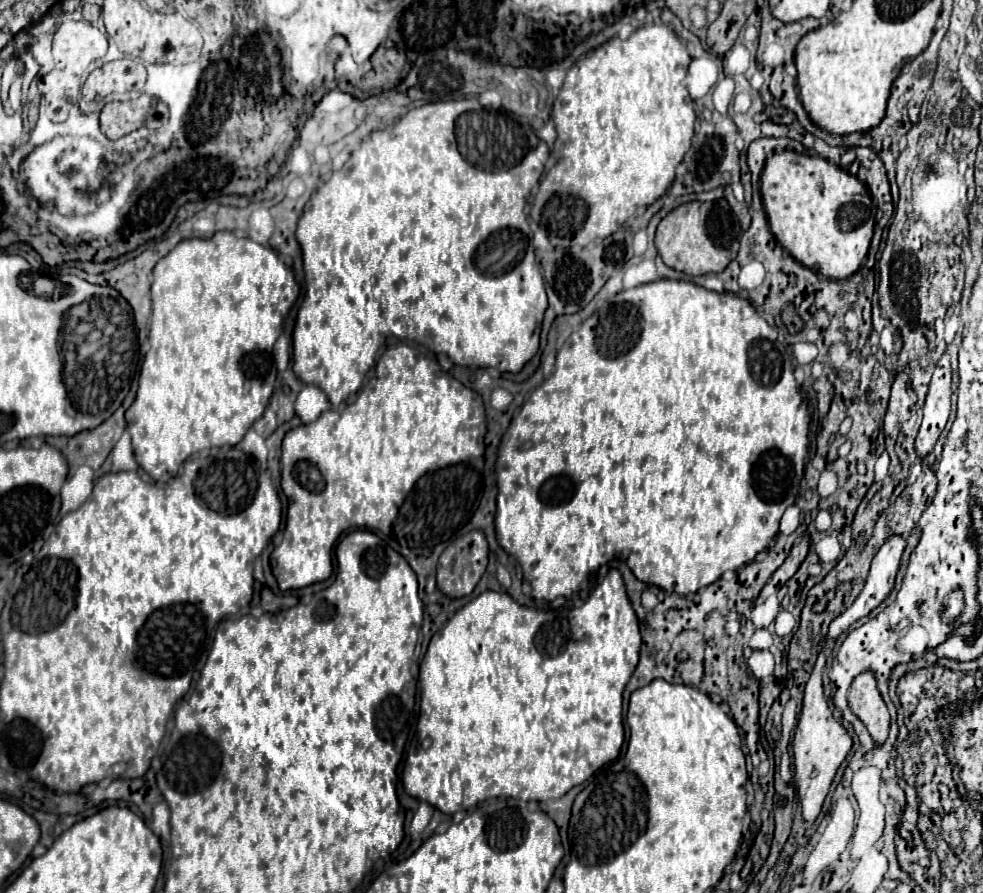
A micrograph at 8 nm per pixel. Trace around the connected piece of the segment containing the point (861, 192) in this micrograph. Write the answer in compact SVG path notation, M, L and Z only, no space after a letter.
M782 151L768 159L760 191L770 229L794 259L830 279L848 279L858 271L876 219L876 203L862 181L822 157Z

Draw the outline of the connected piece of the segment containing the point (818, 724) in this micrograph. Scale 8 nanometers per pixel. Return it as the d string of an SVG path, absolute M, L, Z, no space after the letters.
M822 651L820 661L814 665L814 671L806 683L806 693L804 693L804 707L798 717L798 727L794 731L794 783L798 787L800 803L802 803L802 817L808 823L814 823L822 803L828 795L828 789L834 781L834 775L840 767L840 763L846 759L846 755L852 749L852 737L848 731L832 717L832 711L828 709L824 691L822 691L822 669L824 669L824 657L826 653Z

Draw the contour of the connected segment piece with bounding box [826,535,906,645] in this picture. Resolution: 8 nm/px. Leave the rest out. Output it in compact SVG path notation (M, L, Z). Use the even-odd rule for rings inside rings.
M892 537L888 539L888 543L884 543L884 547L880 547L880 551L876 553L872 567L870 567L870 575L866 579L866 585L862 589L862 593L858 595L858 599L842 613L838 615L832 623L830 623L830 631L826 637L826 645L834 645L834 641L858 619L868 617L872 609L876 609L892 591L894 587L894 579L900 567L900 559L904 553L904 539L900 537Z

